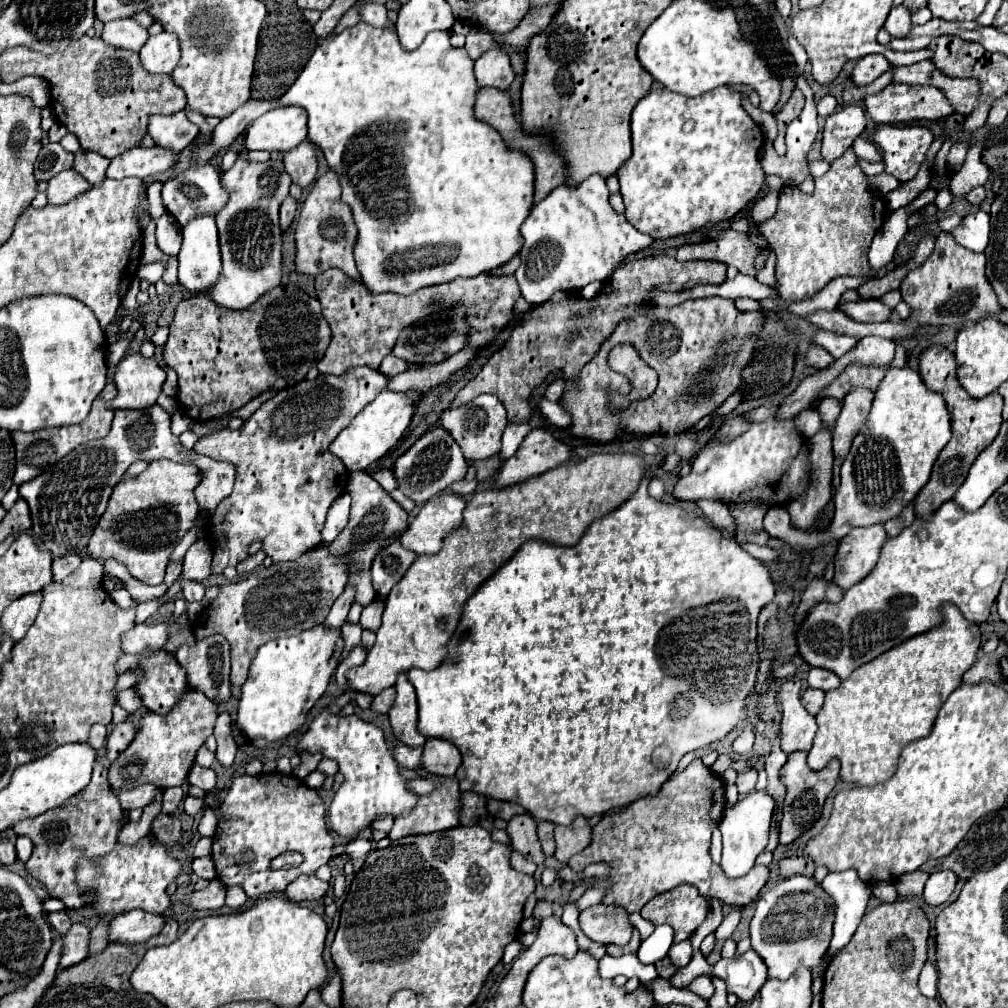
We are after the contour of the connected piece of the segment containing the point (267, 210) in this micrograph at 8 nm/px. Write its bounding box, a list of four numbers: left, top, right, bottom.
[209,158,291,310]

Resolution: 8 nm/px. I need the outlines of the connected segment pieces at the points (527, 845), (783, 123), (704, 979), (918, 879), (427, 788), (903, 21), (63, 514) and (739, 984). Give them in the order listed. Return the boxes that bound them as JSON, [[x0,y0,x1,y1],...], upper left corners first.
[[507,814,545,864],[775,90,805,150],[688,976,715,998],[893,870,927,896],[407,777,435,794],[883,4,913,38],[19,404,235,556],[723,950,767,1002]]

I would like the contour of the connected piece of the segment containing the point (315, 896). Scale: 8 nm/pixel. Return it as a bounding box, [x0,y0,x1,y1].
[285,874,329,902]

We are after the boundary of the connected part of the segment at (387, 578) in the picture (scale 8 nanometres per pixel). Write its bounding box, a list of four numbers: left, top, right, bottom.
[371,540,417,600]

